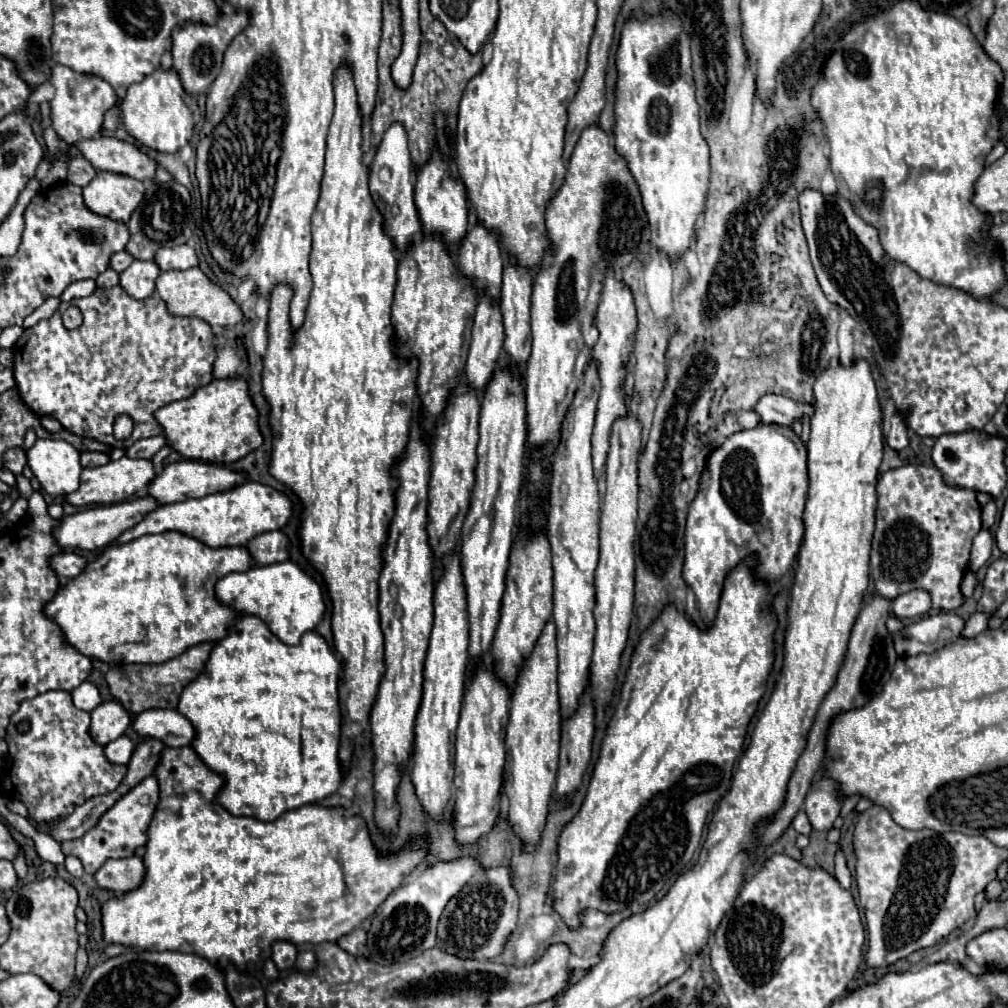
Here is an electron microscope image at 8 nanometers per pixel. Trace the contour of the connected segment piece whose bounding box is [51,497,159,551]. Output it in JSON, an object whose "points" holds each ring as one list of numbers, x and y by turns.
{"points":[[151,497,123,501,123,503,117,503,117,505,91,507,91,509,75,513,75,515,61,517,61,521,53,527,51,535,53,535,53,539,57,541,57,545,61,549,87,549,87,551,103,549,105,545,115,541,125,529,129,529,135,523,139,523,143,519,143,513,149,513,155,507,159,507,159,503,155,499,151,499]]}

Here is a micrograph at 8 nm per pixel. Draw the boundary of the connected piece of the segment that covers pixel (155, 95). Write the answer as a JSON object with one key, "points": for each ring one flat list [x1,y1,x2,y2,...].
{"points":[[157,69,147,75,141,83,135,83,127,89,127,97,123,99,123,127,127,133,147,149,155,149,161,153,177,153,183,145,187,145,193,137,195,115,187,105,185,91,179,85,179,77,175,71]]}

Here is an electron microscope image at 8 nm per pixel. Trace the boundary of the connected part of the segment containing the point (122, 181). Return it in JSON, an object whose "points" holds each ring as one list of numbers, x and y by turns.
{"points":[[97,173,93,177,93,181,87,187,83,187,83,201,85,201,89,211,93,211,97,215,103,215,103,217,109,217,113,221,127,223,131,213,135,211,135,207,141,203,143,193,145,193,145,187,137,179,119,177,115,173]]}

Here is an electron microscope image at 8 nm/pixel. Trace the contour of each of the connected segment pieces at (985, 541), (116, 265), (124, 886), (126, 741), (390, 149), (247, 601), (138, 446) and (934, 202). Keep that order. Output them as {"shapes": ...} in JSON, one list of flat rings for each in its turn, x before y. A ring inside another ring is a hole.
{"shapes":[[[981,529,973,539,969,571,979,571,987,563,987,559,991,557,991,547,993,547,993,537,989,535,987,529]],[[123,251,113,253,111,255,111,269,115,269,117,273,121,273,123,269,127,269,127,265,131,265,131,261,133,261,133,257,129,253,123,253]],[[139,857,107,859,95,871,93,879,101,889,125,893,127,889,135,889,135,885,143,881,143,861]],[[127,735,105,745,105,757,115,765,127,765,131,759,131,753,133,753,133,743]],[[395,123,387,129,387,133,375,153,375,159,373,159,371,171,369,171,369,193,371,193,371,199,377,207,377,211,383,215,385,233,391,237,397,251,405,253,411,247,415,235,421,231,421,225,419,225,419,215,417,215,415,203,413,203,413,169,411,169,411,157,409,157,409,149,407,149,407,133,405,133,403,125,399,125,399,123],[381,167,391,169,389,183,379,181]],[[283,561,279,565,265,565,263,569,251,567,251,569,243,571,243,573,231,573,231,575,223,577,223,579,219,579,215,583,215,599,219,603,231,607,237,613,245,613,245,615,251,613,251,615,259,617,261,621,267,623,269,631,287,645,297,645,301,635,315,629,315,625,321,621,321,617,325,613,325,601,323,601,321,587,291,561]],[[163,435,139,439,139,441,135,441,135,443,125,451,125,455,131,457,131,459,151,459,163,445,165,445,165,437,163,437]],[[901,1,899,5,895,5,895,9,887,9,883,17,871,17,871,21,865,21,863,25,855,25,855,29,851,29,851,33,847,33,847,37,843,37,843,41,835,45,835,53,829,57,823,69,823,79,813,89,813,95,811,95,811,103,815,105,815,111,825,123,827,139,831,145,831,171,835,175,839,195,843,195,853,205,855,213,867,225,879,231,879,243,885,249,885,253,891,259,913,269,917,275,931,279,937,285,947,285,947,287,965,291,979,301,993,297,1007,285,1001,247,995,245,985,231,987,213,979,211,971,201,975,193,975,181,985,169,985,157,991,153,993,145,1001,137,999,133,1001,127,991,125,995,117,995,103,997,103,997,93,1001,83,1003,83,1003,73,999,65,991,61,991,57,987,57,987,53,977,43,977,39,973,37,967,25,963,25,955,17,947,17,941,13,927,13,925,9,919,9,915,1]]]}

